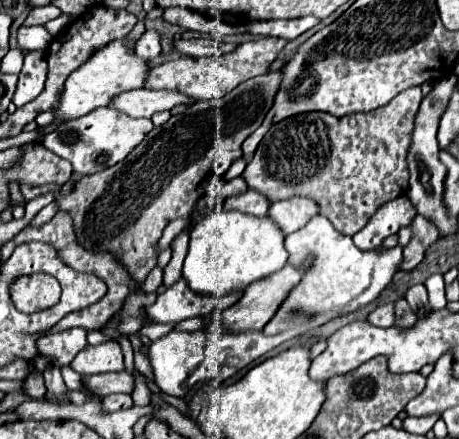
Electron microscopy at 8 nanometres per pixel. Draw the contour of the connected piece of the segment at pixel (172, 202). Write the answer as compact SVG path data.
M265 73L251 77L237 85L221 99L195 101L181 115L171 117L165 125L155 127L123 161L107 167L99 173L79 179L71 195L61 197L57 185L23 187L25 197L37 197L45 191L55 191L59 211L65 211L73 219L75 237L79 245L95 253L111 253L127 269L129 279L135 281L135 289L127 295L121 311L113 315L107 327L125 335L139 333L141 307L151 305L157 293L145 293L143 281L157 263L155 243L161 237L165 225L173 219L187 219L197 201L207 189L201 185L209 181L219 159L239 159L243 155L243 141L261 125L273 97L281 83L281 73Z

